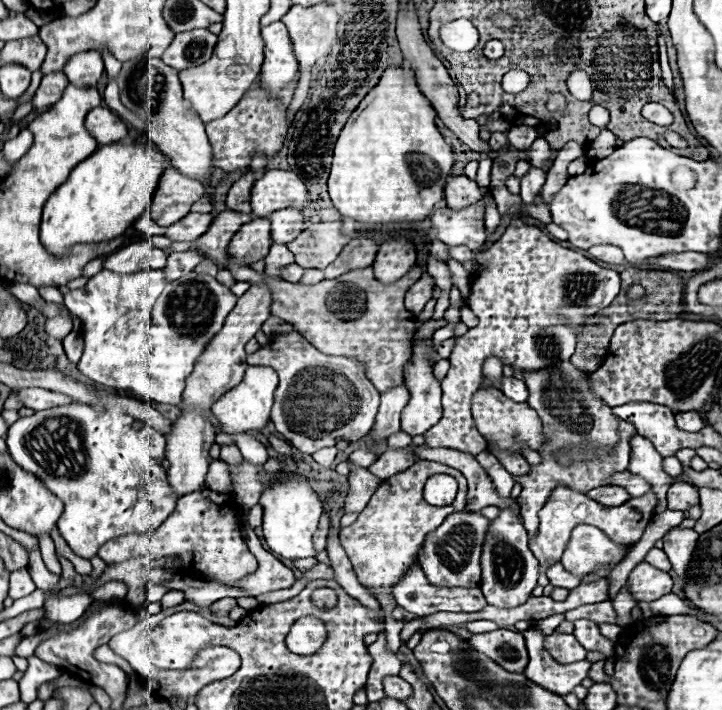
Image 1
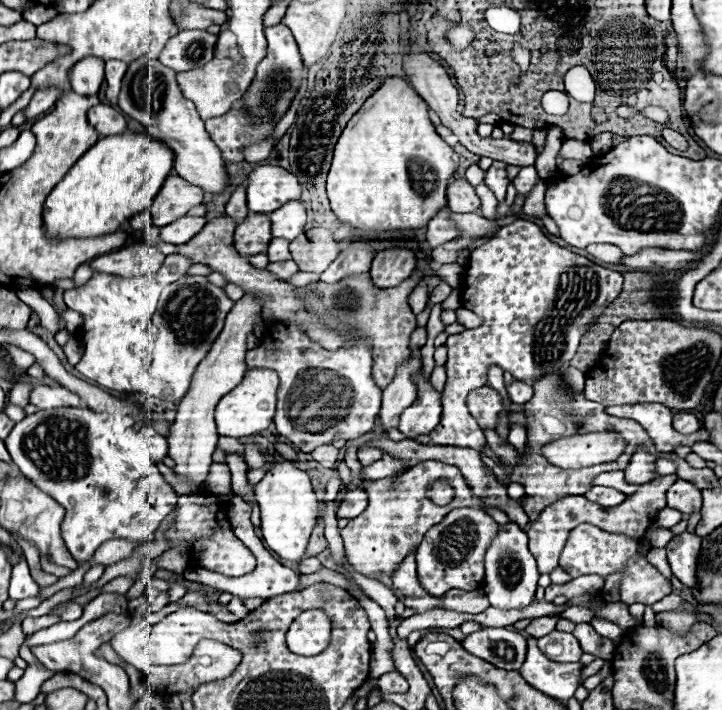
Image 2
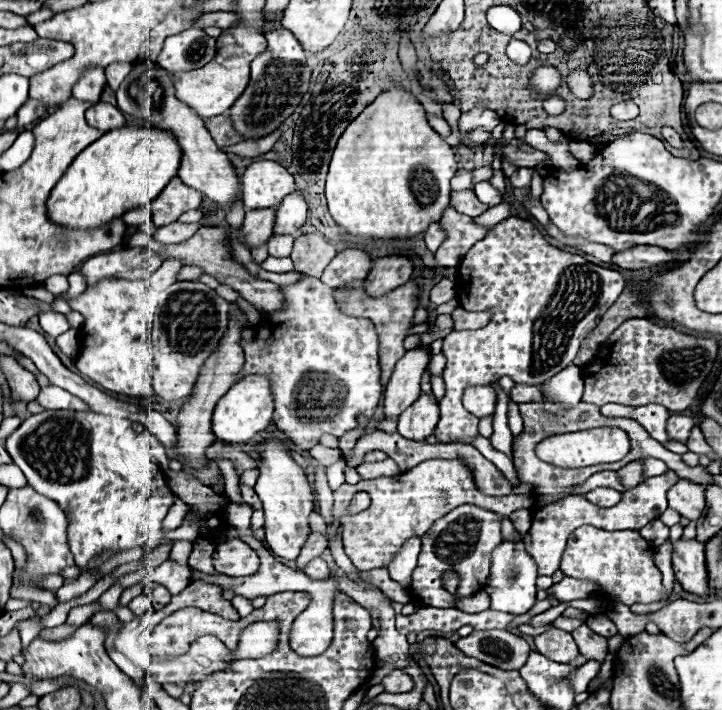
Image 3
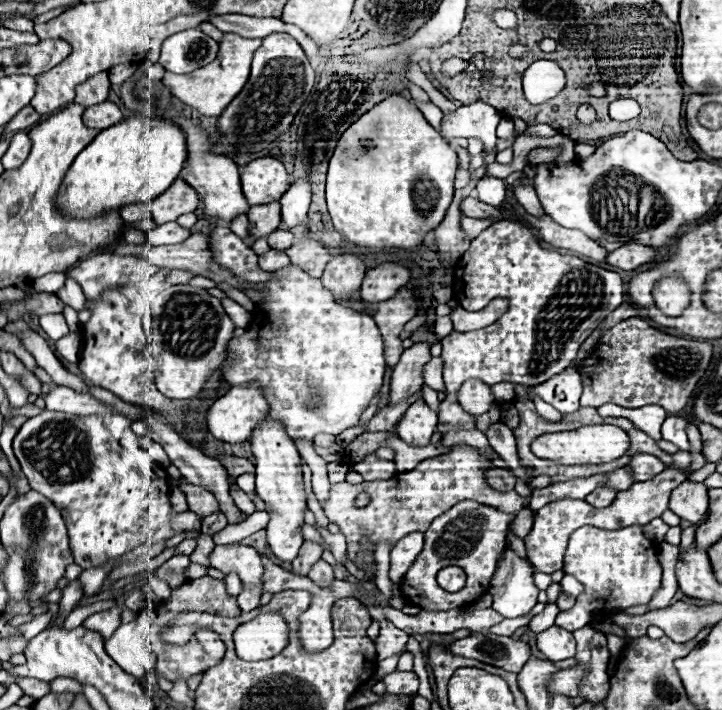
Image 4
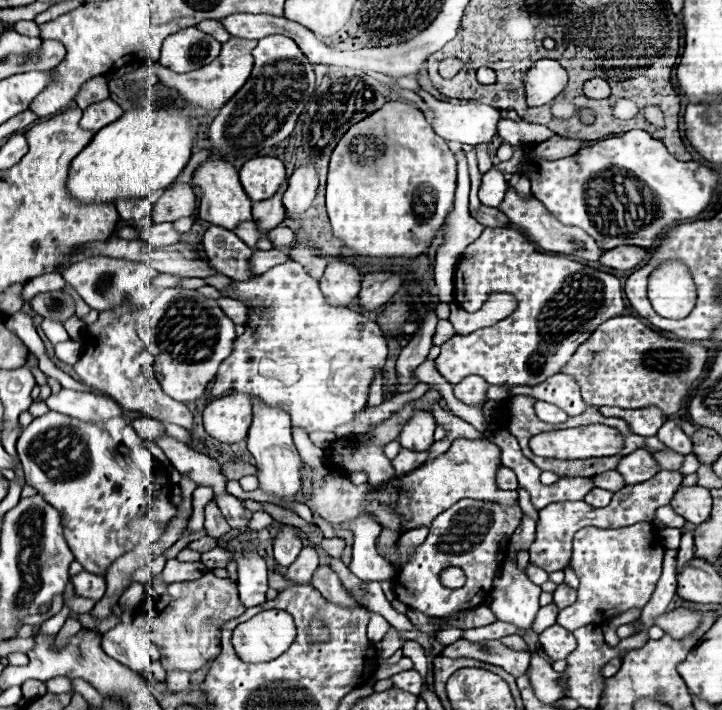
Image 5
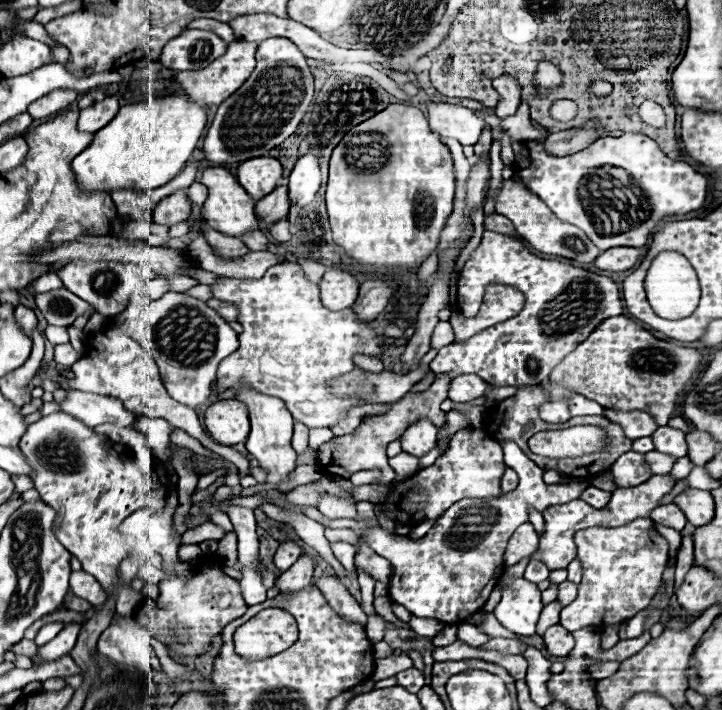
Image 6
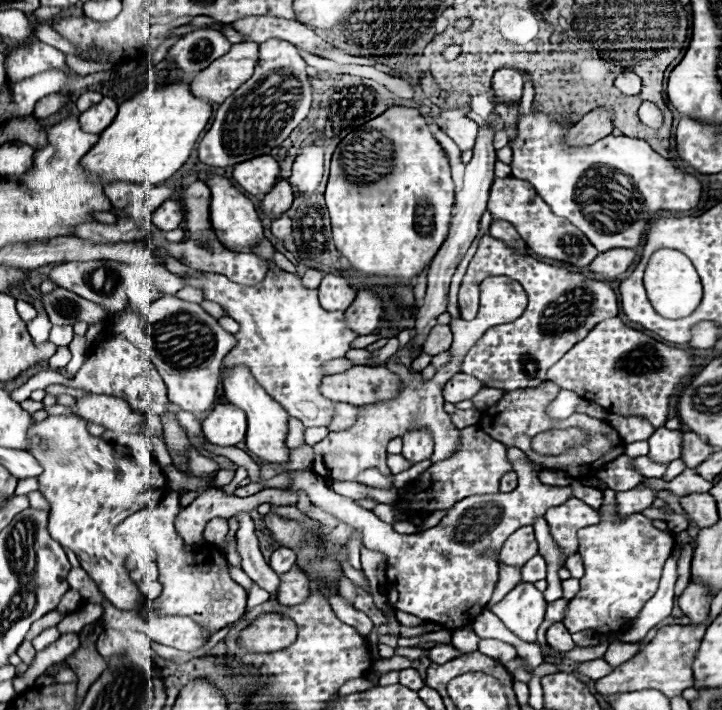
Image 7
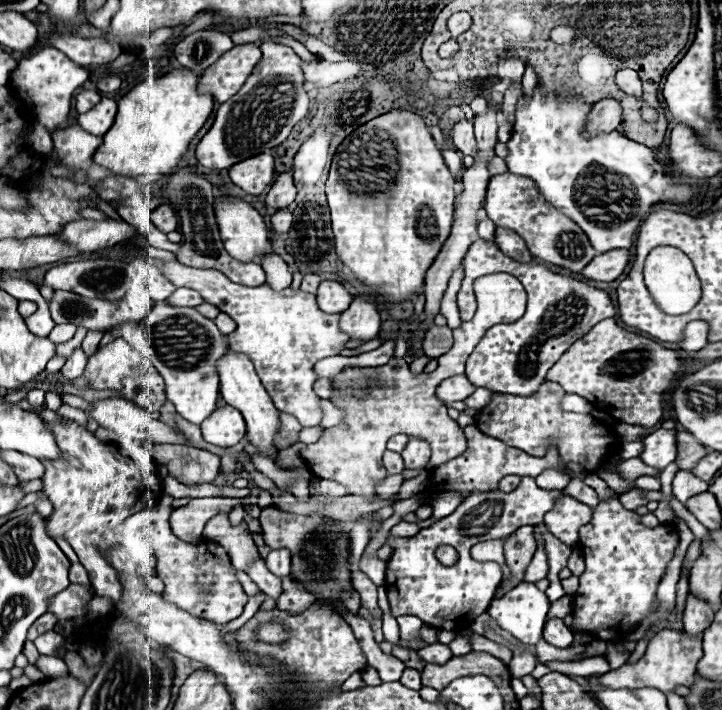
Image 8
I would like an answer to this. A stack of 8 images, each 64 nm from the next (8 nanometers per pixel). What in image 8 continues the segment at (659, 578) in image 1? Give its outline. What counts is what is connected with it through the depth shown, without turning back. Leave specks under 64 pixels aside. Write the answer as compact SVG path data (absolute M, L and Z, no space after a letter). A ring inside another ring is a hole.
M618 496L602 500L594 510L592 522L580 528L580 550L584 554L586 570L580 576L580 588L574 594L572 632L592 632L600 640L614 640L614 642L624 640L634 630L634 626L650 614L652 604L656 600L658 582L664 574L666 564L674 556L676 544L678 544L678 532L674 526L662 524L656 528L646 528L636 512L628 512L622 508Z

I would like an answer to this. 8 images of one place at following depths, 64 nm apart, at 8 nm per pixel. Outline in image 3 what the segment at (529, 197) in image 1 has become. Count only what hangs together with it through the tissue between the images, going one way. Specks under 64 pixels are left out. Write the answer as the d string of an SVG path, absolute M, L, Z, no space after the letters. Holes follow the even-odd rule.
M518 168L508 180L512 184L512 188L530 188L530 180L532 180L534 170L532 168Z

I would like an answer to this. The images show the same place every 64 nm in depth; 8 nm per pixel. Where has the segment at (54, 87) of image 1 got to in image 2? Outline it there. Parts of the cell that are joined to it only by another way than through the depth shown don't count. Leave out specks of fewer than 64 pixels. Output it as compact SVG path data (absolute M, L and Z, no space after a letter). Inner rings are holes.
M44 88L44 90L36 92L36 94L32 96L30 104L24 108L26 120L30 120L30 118L34 118L34 116L40 116L40 114L44 114L46 110L50 110L60 96L62 96L60 88Z

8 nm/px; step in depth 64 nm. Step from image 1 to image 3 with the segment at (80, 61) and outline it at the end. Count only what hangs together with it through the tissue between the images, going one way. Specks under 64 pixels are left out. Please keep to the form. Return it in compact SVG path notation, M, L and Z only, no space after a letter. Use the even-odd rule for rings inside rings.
M88 66L84 68L84 76L80 76L80 80L74 84L72 96L84 102L98 102L104 86L106 86L104 68Z

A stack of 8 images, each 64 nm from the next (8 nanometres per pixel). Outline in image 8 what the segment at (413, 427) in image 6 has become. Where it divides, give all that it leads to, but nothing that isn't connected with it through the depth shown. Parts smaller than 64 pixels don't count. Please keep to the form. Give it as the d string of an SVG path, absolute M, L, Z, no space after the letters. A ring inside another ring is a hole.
M412 436L406 448L402 450L402 458L404 458L406 468L426 468L430 460L430 444L424 438Z

